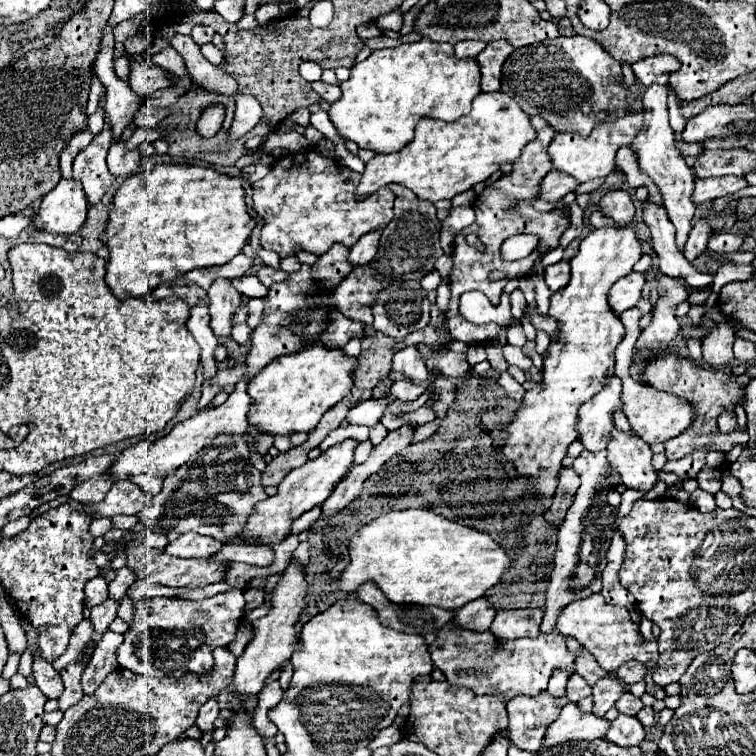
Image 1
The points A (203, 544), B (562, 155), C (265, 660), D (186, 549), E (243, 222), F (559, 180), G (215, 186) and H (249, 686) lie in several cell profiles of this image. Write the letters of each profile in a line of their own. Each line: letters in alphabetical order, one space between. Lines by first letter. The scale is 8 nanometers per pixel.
A D
B
C H
E G
F

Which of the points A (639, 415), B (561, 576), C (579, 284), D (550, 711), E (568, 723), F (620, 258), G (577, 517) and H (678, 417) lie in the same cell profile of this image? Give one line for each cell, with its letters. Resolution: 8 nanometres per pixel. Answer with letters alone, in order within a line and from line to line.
A H
B G
C F
D
E

